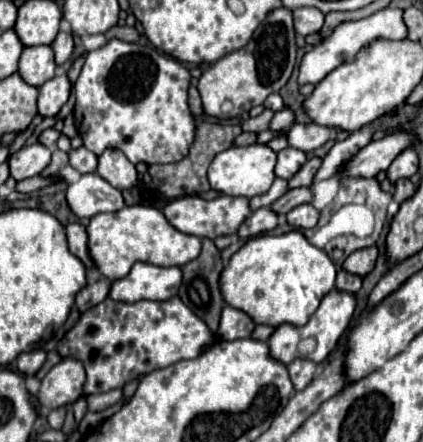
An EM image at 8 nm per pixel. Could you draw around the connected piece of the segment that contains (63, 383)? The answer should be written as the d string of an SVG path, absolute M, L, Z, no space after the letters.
M62 359L42 379L42 385L38 391L40 405L46 409L58 409L62 405L74 403L82 395L84 379L86 379L86 373L80 361Z

